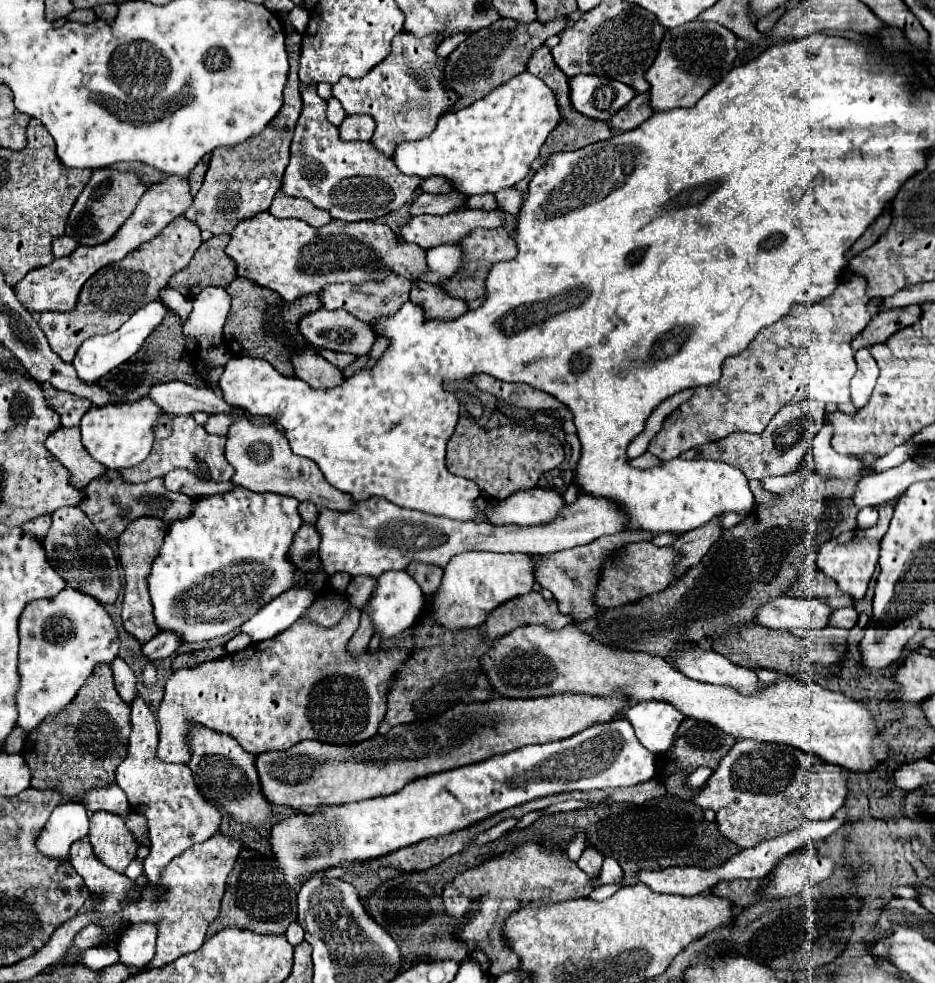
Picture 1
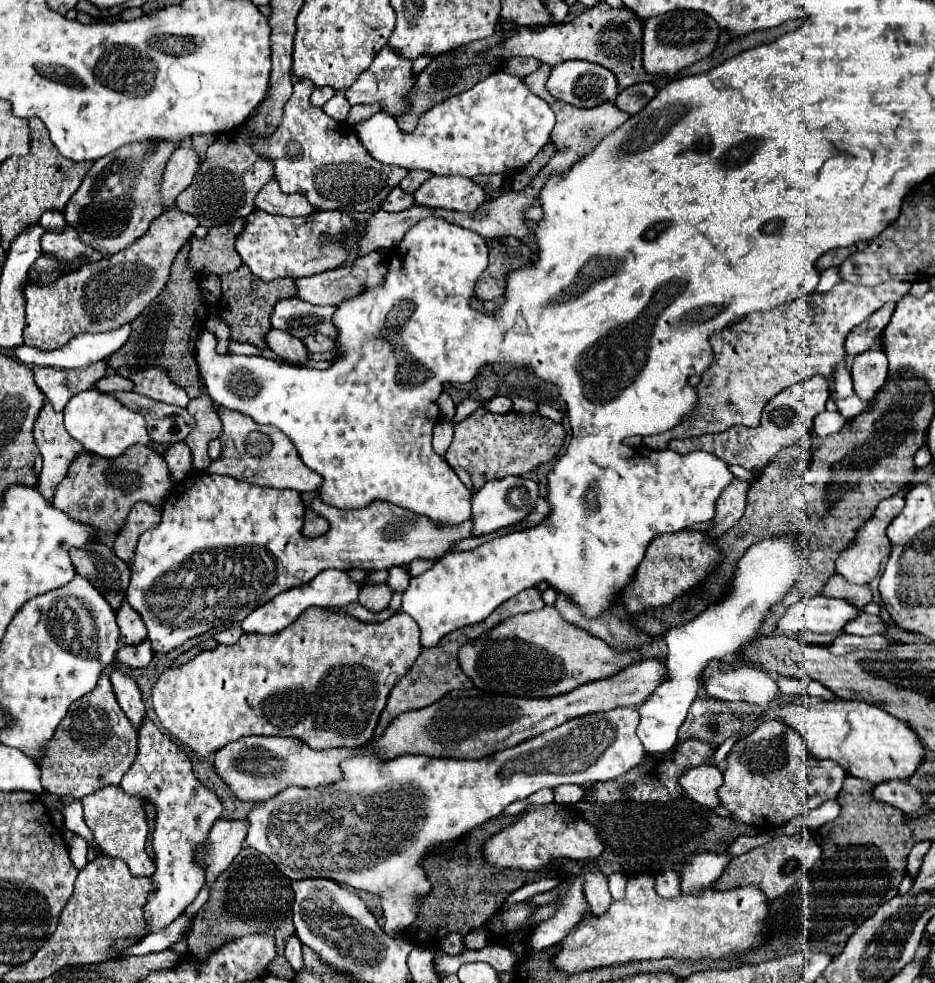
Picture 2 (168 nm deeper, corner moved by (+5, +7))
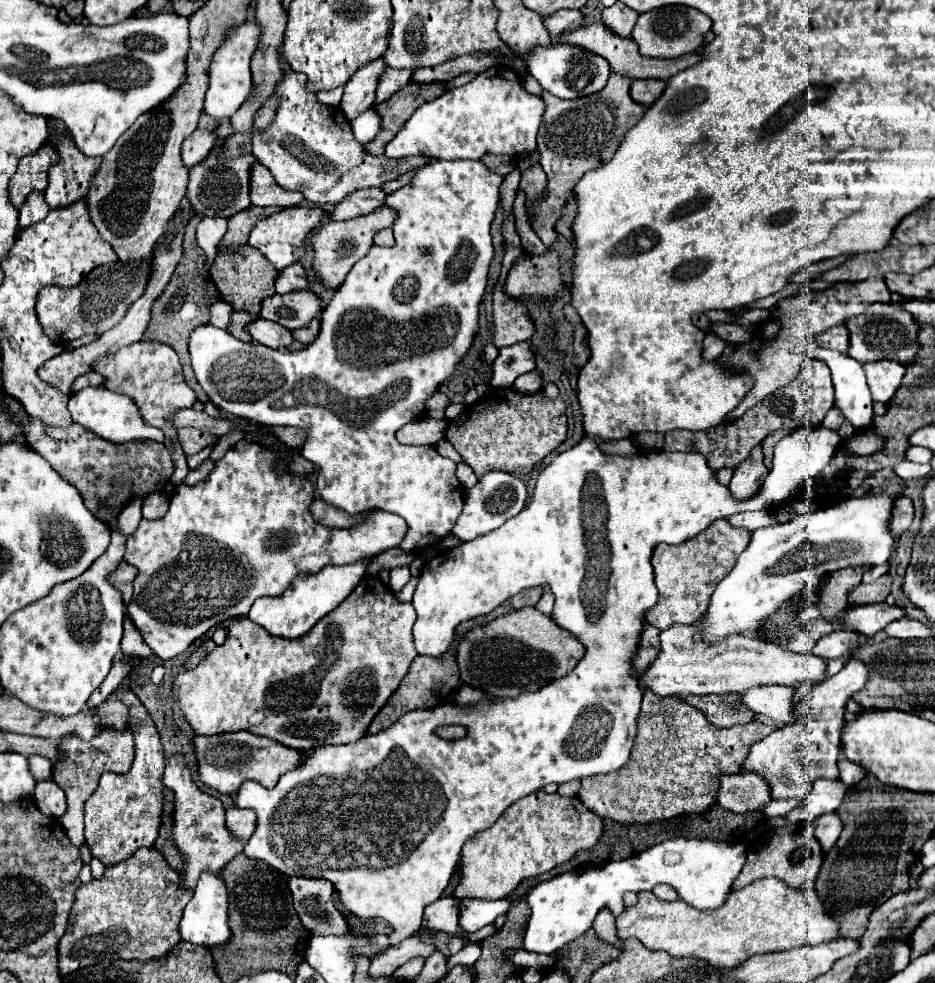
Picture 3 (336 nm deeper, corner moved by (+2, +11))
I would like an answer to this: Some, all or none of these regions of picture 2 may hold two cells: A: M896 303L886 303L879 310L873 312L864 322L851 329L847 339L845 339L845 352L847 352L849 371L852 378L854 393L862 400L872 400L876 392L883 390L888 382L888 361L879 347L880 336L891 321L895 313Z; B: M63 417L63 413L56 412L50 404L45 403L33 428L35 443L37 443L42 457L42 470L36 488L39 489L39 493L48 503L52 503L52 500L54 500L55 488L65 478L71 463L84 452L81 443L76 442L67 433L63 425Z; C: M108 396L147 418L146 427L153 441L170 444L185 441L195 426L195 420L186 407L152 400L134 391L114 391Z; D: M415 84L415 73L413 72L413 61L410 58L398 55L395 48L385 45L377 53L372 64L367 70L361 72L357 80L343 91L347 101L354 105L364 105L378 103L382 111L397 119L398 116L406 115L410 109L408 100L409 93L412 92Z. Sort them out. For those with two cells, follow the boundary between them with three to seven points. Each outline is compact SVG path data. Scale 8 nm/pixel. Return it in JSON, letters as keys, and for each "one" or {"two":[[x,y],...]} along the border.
{"A":{"two":[[878,346],[873,346],[868,350],[858,353],[849,360]]},"B":"one","C":"one","D":"one"}

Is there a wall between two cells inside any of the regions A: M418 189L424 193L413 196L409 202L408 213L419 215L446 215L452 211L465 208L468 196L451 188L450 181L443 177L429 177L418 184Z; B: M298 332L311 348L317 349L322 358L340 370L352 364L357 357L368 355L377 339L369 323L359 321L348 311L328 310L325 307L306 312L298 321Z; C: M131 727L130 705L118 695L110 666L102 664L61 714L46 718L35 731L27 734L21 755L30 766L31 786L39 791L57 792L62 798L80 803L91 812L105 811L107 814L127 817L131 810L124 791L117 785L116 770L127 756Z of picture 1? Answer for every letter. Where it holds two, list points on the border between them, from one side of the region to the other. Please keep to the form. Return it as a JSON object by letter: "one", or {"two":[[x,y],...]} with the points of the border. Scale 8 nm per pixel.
{"A":{"two":[[453,190],[439,194],[424,193]]},"B":{"two":[[318,351],[321,348],[327,348],[349,352],[356,357]]},"C":{"two":[[116,784],[113,783],[103,788],[92,789],[83,798],[81,803]]}}

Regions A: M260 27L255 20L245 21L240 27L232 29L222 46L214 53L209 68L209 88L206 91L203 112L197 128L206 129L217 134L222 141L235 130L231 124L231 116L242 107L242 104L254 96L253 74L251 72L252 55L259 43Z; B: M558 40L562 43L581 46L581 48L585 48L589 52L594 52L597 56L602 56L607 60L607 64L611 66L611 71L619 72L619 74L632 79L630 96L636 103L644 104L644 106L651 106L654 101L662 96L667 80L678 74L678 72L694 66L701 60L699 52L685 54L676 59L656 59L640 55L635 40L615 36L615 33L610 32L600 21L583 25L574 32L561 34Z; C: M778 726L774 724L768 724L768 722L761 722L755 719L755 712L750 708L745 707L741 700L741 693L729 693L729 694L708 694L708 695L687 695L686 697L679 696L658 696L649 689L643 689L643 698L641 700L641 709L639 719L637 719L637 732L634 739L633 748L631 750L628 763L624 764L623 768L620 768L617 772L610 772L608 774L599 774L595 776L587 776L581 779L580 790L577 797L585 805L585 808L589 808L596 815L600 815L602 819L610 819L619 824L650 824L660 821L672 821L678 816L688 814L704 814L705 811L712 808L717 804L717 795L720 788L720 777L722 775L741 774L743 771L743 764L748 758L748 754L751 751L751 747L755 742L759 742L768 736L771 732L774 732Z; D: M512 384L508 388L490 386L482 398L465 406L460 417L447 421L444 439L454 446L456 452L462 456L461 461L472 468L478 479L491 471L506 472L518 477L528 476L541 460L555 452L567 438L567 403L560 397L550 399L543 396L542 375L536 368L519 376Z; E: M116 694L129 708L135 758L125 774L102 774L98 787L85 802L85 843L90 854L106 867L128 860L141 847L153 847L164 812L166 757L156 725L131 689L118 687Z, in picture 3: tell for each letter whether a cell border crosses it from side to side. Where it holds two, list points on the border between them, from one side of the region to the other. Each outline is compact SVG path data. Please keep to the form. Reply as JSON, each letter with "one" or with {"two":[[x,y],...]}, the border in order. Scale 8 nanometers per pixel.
{"A":{"two":[[203,112],[216,119],[230,119]]},"B":{"two":[[633,80],[636,78],[656,78],[666,81]]},"C":{"two":[[684,698],[687,703],[697,707],[711,723],[718,727],[743,724],[754,719]]},"D":{"two":[[511,387],[521,393],[540,391]]},"E":"one"}

